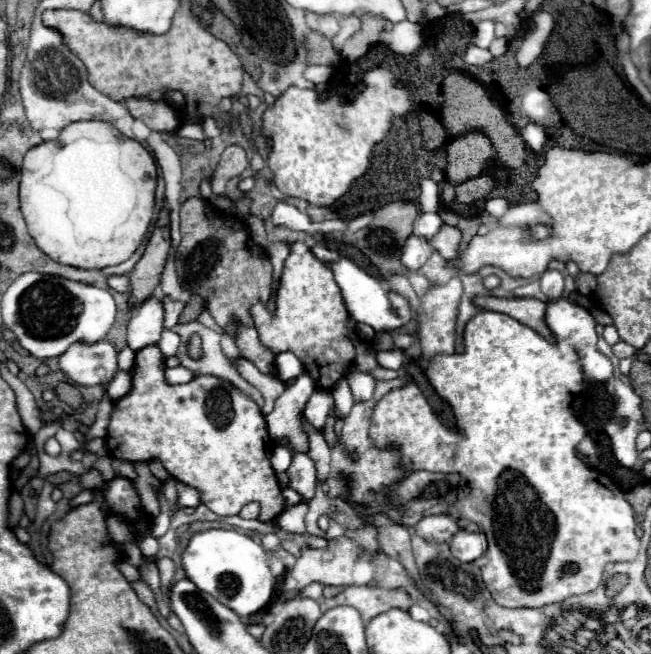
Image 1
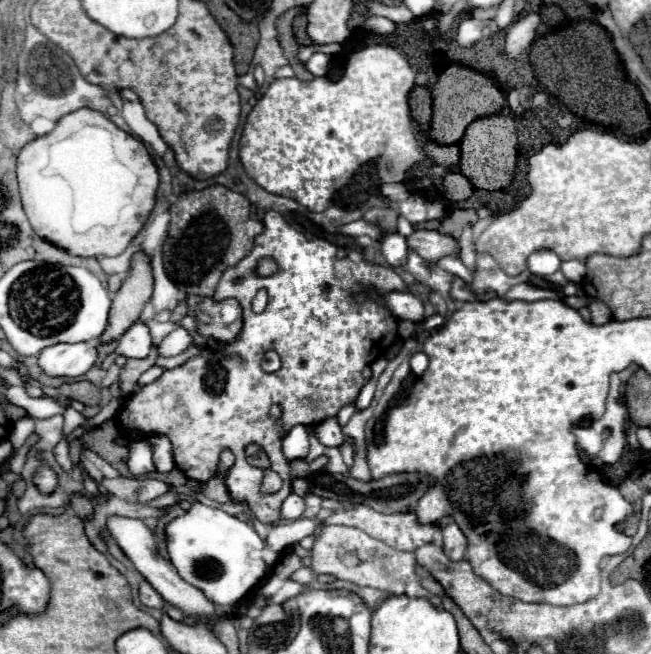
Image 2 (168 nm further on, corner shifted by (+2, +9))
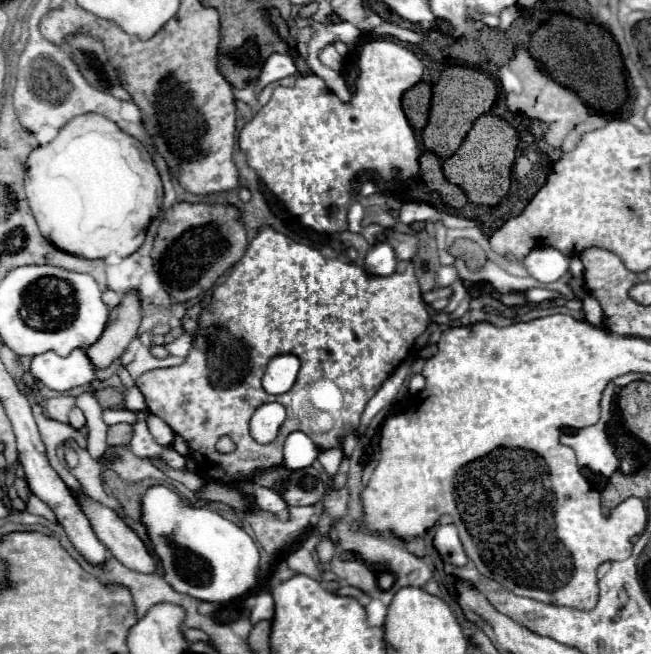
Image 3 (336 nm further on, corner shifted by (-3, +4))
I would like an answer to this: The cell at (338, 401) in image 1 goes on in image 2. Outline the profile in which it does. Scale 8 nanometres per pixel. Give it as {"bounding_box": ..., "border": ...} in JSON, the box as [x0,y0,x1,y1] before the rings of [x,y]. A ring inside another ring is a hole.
{"bounding_box":[314,416,344,446],"border":[[[330,416],[330,418],[326,418],[324,422],[320,422],[314,434],[318,436],[318,440],[320,440],[324,446],[340,446],[342,440],[344,440],[336,416]]]}

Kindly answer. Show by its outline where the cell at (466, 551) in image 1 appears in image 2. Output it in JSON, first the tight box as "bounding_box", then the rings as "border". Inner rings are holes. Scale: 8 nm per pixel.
{"bounding_box":[442,524,468,560],"border":[[[458,524],[444,526],[442,534],[444,534],[444,552],[450,556],[450,560],[462,560],[468,540],[464,532],[458,528]]]}

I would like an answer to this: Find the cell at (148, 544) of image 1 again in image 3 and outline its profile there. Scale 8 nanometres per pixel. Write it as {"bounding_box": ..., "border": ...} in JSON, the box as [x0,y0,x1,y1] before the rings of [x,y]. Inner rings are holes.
{"bounding_box":[69,489,157,573],"border":[[[69,489],[69,493],[73,495],[75,503],[77,503],[79,509],[83,511],[83,515],[89,519],[89,523],[91,523],[97,539],[111,551],[111,555],[113,555],[117,561],[121,561],[125,567],[129,567],[129,569],[133,569],[133,571],[139,571],[139,573],[153,573],[153,571],[155,571],[155,565],[157,565],[157,563],[155,563],[155,557],[147,551],[147,547],[143,545],[143,541],[123,523],[123,519],[121,519],[113,509],[109,509],[109,507],[105,507],[105,505],[99,505],[99,503],[93,501],[89,495],[77,493],[75,489]]]}

